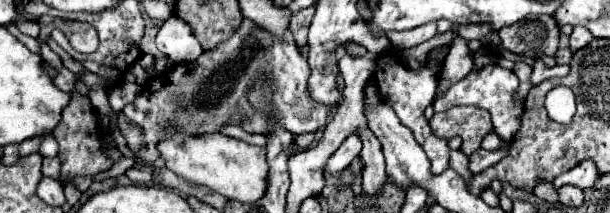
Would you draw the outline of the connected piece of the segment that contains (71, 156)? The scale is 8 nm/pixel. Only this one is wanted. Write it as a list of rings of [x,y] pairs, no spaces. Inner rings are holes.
[[[40,42],[40,48],[42,48],[42,58],[44,62],[52,64],[54,68],[58,68],[58,76],[54,78],[54,84],[64,90],[64,92],[70,92],[72,94],[72,100],[70,104],[62,110],[62,120],[58,122],[58,126],[52,130],[52,136],[56,138],[60,150],[58,150],[58,158],[60,158],[60,182],[70,182],[78,176],[88,176],[88,174],[98,174],[98,172],[104,172],[112,166],[112,160],[108,160],[104,154],[102,154],[102,134],[100,134],[100,128],[94,120],[94,110],[92,110],[92,104],[86,96],[80,96],[76,90],[74,90],[74,82],[76,82],[76,74],[72,74],[70,70],[66,70],[62,66],[62,60],[58,54],[54,54],[48,44]]]

